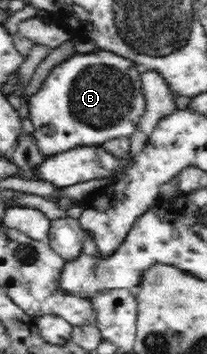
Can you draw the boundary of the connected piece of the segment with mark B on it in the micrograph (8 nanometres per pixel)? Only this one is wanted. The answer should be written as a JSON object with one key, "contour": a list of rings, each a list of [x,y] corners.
{"contour":[[[95,49],[89,53],[75,53],[71,58],[50,70],[39,91],[29,98],[29,120],[34,126],[39,151],[45,156],[56,155],[77,147],[100,146],[107,140],[129,138],[137,132],[140,116],[145,112],[146,101],[140,73],[135,63],[118,54]]]}

